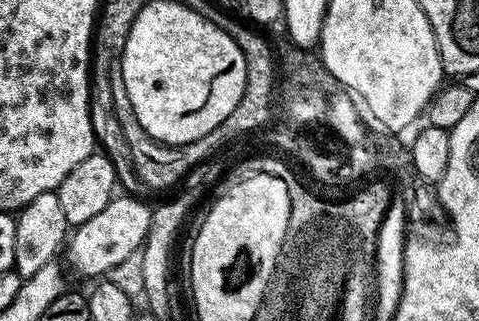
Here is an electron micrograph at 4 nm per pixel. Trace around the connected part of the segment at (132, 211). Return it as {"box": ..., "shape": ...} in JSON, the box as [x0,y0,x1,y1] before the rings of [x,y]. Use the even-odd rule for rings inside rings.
{"box":[65,195,152,277],"shape":[[[116,195],[94,218],[89,222],[78,225],[70,233],[65,245],[66,263],[79,276],[106,277],[109,270],[125,261],[125,258],[138,248],[142,248],[144,240],[150,233],[152,209],[146,208],[139,200],[131,196]]]}

